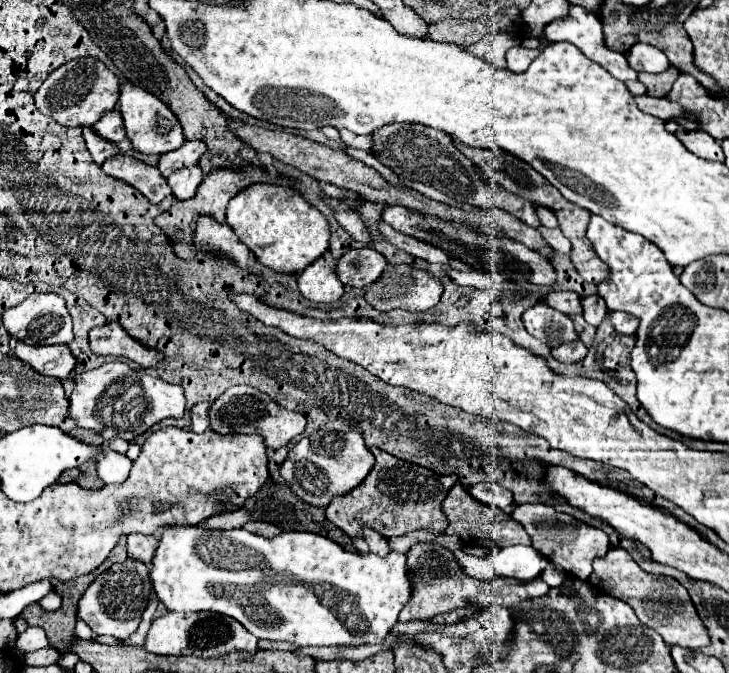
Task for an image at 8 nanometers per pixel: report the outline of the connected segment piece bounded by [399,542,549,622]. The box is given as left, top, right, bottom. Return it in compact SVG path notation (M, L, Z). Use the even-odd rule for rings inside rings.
M417 542L415 546L409 548L407 552L407 576L411 580L411 598L403 606L399 620L431 620L433 616L441 612L449 612L453 608L465 606L467 600L479 604L479 606L491 606L493 596L525 596L525 598L535 598L535 596L545 596L549 592L549 584L545 580L531 578L531 580L517 580L509 576L495 576L491 580L475 580L467 576L461 566L455 560L455 554L447 550L445 546L439 546L437 542Z

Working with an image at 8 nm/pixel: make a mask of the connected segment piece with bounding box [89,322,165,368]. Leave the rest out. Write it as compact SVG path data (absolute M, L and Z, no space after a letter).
M111 322L105 326L97 326L89 332L91 352L97 356L115 356L115 358L127 358L137 362L141 368L149 368L159 364L165 356L159 350L153 350L145 346L143 342L129 336L121 324Z

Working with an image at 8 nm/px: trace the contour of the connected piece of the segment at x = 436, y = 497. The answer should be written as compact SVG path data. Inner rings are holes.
M373 448L371 452L377 460L375 470L371 470L369 478L365 478L365 482L361 482L361 486L353 488L349 494L335 496L327 506L327 518L351 538L361 536L361 526L371 526L383 538L403 536L419 528L429 528L435 534L443 532L447 526L447 516L441 510L441 502L459 478L455 474L435 474L427 468L409 464L377 448Z

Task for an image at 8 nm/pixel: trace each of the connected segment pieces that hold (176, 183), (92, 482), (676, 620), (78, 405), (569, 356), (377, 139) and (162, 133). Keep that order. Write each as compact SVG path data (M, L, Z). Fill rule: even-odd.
M191 166L191 168L181 168L181 170L175 170L173 174L169 174L167 178L167 184L171 186L173 194L179 198L179 200L187 200L195 194L197 186L201 184L203 180L203 170L201 166Z
M89 462L89 466L81 466L81 478L77 478L77 484L83 488L93 488L93 490L103 486L103 482L97 478L93 462Z
M611 548L603 558L597 558L593 564L593 574L591 574L589 582L595 588L599 588L599 592L611 594L611 596L627 602L635 610L637 618L645 626L659 632L669 646L679 644L679 646L697 650L697 648L711 644L711 636L709 636L703 620L699 618L695 604L687 598L687 594L683 594L681 588L675 588L677 582L669 580L667 576L645 574L645 570L641 570L637 566L637 562L629 556L629 552L625 548Z
M107 362L99 368L95 368L95 370L75 374L75 390L69 398L69 402L71 402L69 416L77 420L77 426L91 428L91 430L99 432L105 440L111 440L111 438L119 436L119 438L129 440L129 442L135 436L149 430L155 422L159 422L163 418L169 418L169 416L179 418L179 416L183 416L183 410L185 410L185 396L183 396L181 386L165 382L165 380L155 378L151 374L145 374L145 372L137 372L125 362Z
M577 338L577 340L573 340L573 342L565 342L565 344L557 346L557 348L553 348L551 354L553 354L557 360L561 360L561 362L579 362L579 358L585 358L587 346Z
M389 124L373 132L371 136L373 136L371 152L381 164L391 168L397 176L413 180L413 182L429 184L459 202L467 202L467 204L481 206L481 208L507 210L511 216L519 218L521 222L533 228L541 226L535 206L531 202L525 202L523 198L517 198L515 194L509 194L495 182L489 182L475 168L475 164L469 158L465 158L465 154L461 154L461 150L455 146L449 134L441 130L433 130L429 126L421 126L421 124Z
M125 84L121 88L119 104L121 104L121 114L123 114L123 126L127 130L127 138L131 140L135 152L165 154L169 150L179 148L185 142L181 122L171 112L171 108L163 100L159 100L155 94L151 94L147 90L141 90L139 86Z

